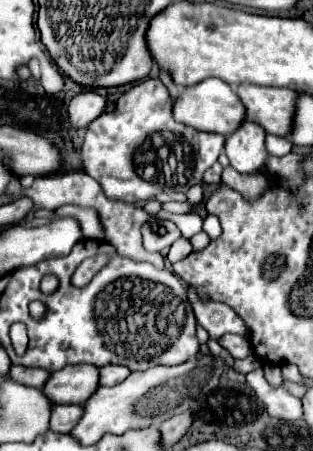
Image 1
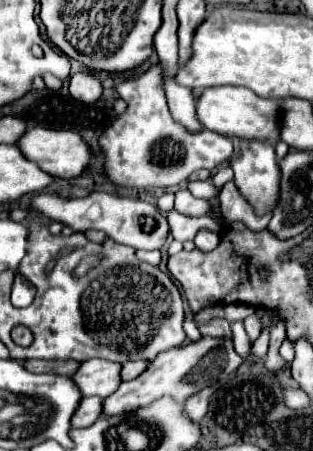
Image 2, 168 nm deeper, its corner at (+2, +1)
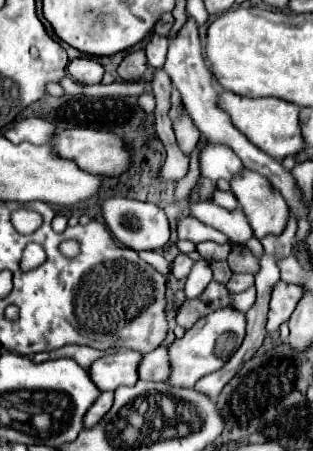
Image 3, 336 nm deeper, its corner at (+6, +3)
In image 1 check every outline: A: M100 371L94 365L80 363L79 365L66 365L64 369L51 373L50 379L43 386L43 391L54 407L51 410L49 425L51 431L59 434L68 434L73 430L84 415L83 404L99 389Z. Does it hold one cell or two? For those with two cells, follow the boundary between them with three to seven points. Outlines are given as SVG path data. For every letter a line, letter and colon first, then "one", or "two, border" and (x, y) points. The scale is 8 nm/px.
A: two, border (55, 405), (57, 403), (82, 405)

